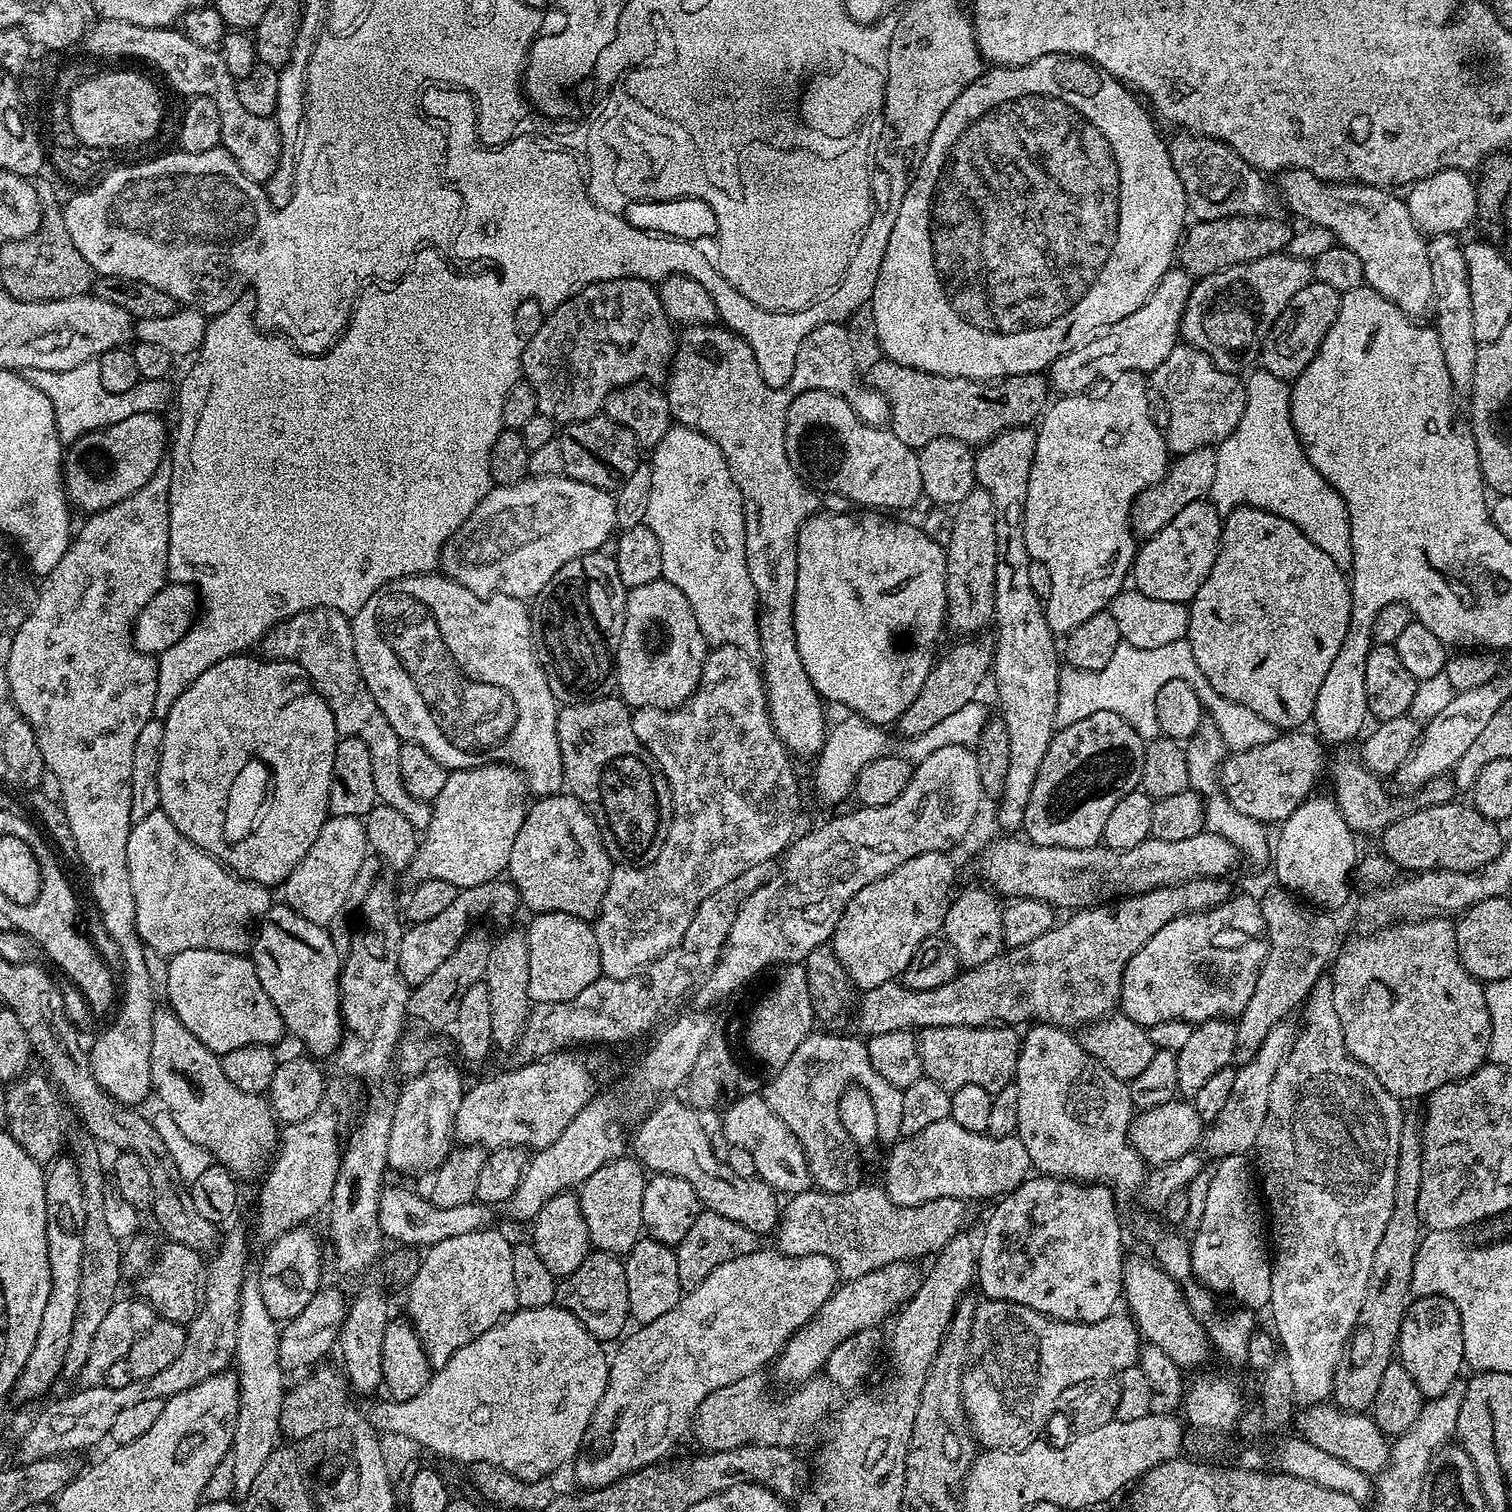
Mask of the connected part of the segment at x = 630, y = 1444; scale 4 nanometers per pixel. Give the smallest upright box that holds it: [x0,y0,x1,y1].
[575,1250,838,1490]

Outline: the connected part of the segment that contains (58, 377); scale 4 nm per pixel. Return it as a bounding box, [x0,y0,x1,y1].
[27,359,174,446]

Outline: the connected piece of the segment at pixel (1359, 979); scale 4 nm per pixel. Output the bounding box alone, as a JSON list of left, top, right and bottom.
[1330,915,1492,1102]

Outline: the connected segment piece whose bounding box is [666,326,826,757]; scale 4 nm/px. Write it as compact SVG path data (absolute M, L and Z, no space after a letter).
M708 326L706 334L700 334L682 356L671 369L666 383L672 419L698 430L716 443L742 494L746 566L758 601L758 660L762 665L764 691L768 694L772 729L793 757L819 753L826 735L826 704L802 666L792 607L796 597L798 530L816 515L821 504L811 487L804 488L805 481L797 465L792 464L786 454L786 414L792 396L787 391L766 386L750 346L727 327Z

